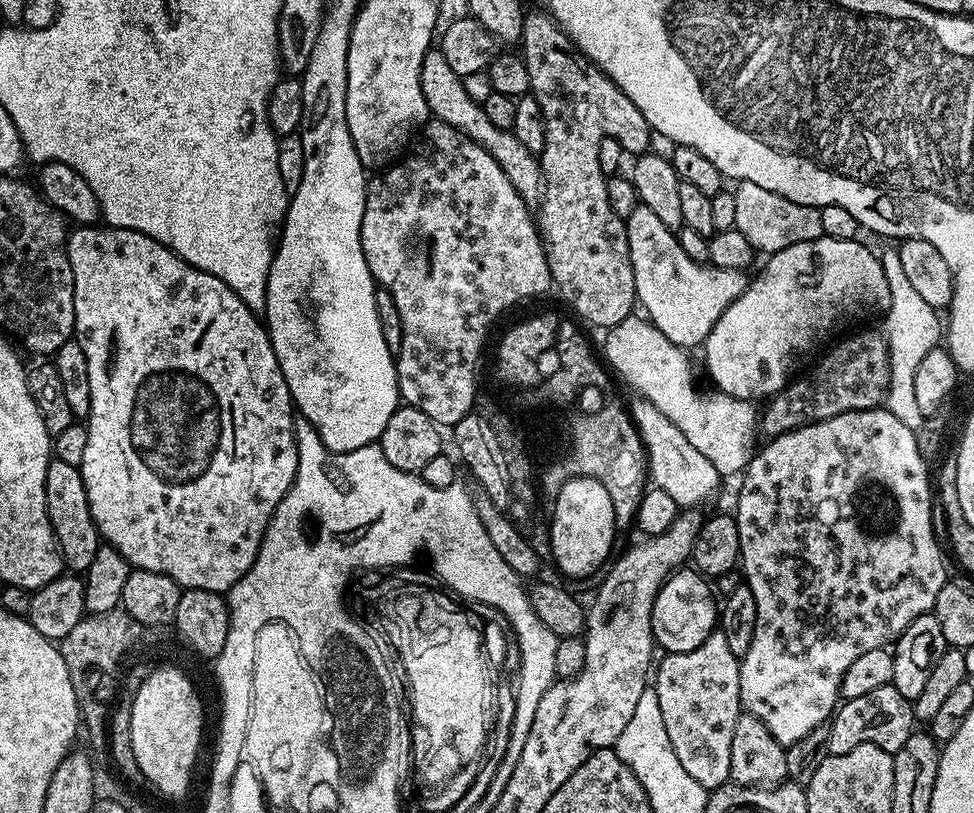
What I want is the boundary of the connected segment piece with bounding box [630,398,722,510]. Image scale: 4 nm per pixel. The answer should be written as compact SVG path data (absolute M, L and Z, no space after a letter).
M636 398L632 406L630 405L630 413L647 452L647 475L651 483L666 490L666 494L670 494L670 498L674 498L674 502L681 509L699 509L701 507L699 504L706 503L719 490L722 483L721 474L710 464L705 455L691 446L689 439L649 400Z

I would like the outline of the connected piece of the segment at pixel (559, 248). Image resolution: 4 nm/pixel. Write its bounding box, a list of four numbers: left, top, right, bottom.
[520,10,651,330]

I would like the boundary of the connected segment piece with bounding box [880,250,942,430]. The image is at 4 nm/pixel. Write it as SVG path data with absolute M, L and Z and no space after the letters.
M899 251L883 253L880 256L882 266L886 270L886 280L890 286L890 306L886 315L883 317L884 328L883 335L888 342L888 395L886 397L886 407L890 414L894 414L894 418L898 418L898 422L902 422L905 426L910 426L913 430L920 429L926 423L926 418L922 414L922 410L918 410L918 401L914 398L914 373L918 370L919 363L922 358L926 358L926 354L930 354L930 350L937 347L942 340L942 320L938 317L937 309L926 306L925 300L921 298L914 290L913 284L906 279L906 274L902 270L902 258Z

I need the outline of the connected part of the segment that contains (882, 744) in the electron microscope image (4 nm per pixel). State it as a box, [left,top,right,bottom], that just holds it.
[828,683,914,755]

